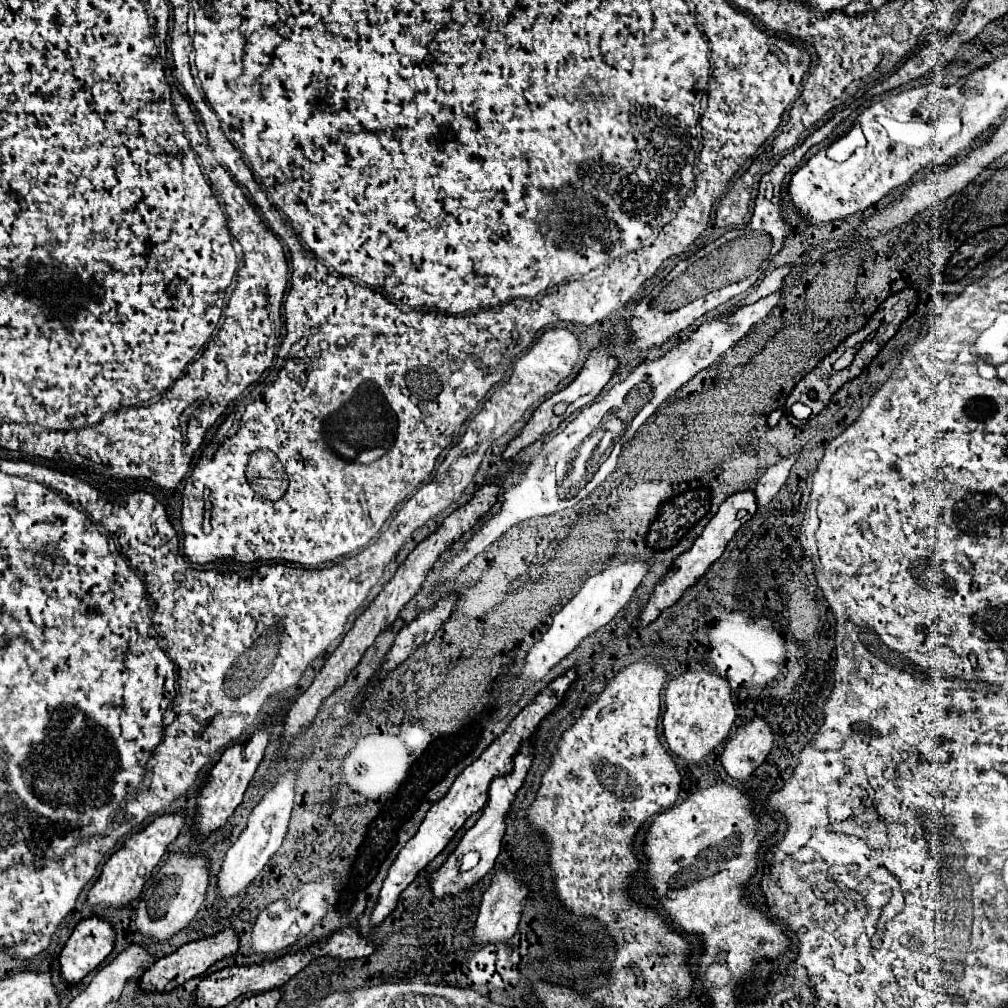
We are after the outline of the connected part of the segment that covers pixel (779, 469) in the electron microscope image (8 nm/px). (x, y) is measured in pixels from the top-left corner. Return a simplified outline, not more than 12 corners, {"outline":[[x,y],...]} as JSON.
{"outline":[[800,449],[768,467],[754,489],[760,507],[780,491]]}

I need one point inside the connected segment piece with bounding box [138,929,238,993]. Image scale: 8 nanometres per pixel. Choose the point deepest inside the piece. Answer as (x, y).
(193, 959)

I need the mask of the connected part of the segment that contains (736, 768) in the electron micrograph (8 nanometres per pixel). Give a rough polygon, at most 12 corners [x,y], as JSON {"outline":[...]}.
{"outline":[[760,717],[740,725],[720,761],[746,783],[770,753],[774,737]]}

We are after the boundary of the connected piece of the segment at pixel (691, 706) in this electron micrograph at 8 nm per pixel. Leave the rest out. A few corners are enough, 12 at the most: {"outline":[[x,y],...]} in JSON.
{"outline":[[708,671],[668,681],[664,739],[700,763],[736,719],[728,681]]}

